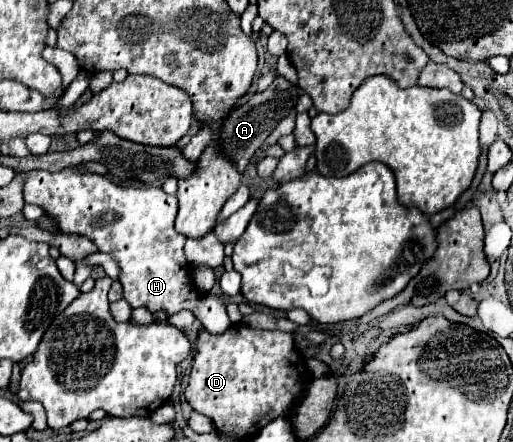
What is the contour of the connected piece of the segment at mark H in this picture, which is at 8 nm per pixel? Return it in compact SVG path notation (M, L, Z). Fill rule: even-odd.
M43 169L25 171L23 197L25 203L41 205L51 217L55 217L61 233L85 235L101 253L109 253L117 261L121 283L113 281L109 301L125 297L133 307L147 307L149 311L165 309L167 315L189 309L211 335L221 335L231 327L225 303L219 297L209 297L185 287L189 277L183 255L185 237L181 237L173 227L177 215L177 197L163 193L161 187L119 187L103 175L75 173L73 169L59 173L49 173ZM61 187L75 187L79 191L57 193Z

